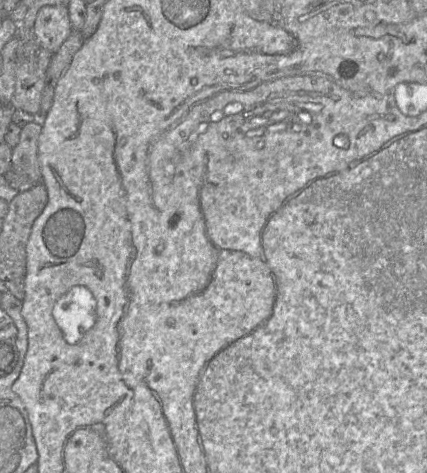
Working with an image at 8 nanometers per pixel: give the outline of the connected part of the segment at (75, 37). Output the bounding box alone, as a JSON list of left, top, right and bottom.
[38,29,84,118]

